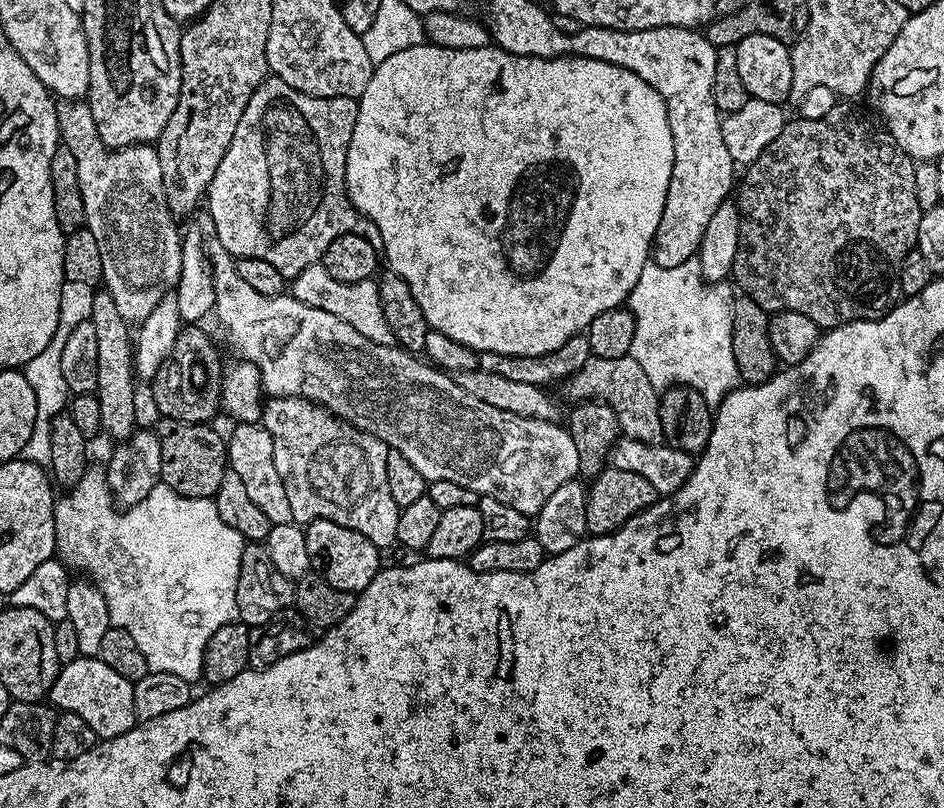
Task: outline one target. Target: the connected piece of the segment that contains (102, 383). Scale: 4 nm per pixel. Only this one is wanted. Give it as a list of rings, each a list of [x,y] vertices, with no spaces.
[[[96,290],[92,293],[92,314],[91,322],[98,334],[98,382],[96,383],[95,394],[102,406],[102,429],[109,432],[114,441],[124,442],[133,433],[136,420],[136,390],[132,386],[134,381],[134,348],[132,340],[128,338],[128,326],[124,322],[125,313],[116,305],[115,298],[108,291]]]

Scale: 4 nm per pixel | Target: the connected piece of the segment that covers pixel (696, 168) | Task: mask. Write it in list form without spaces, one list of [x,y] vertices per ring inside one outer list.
[[[666,24],[660,28],[634,29],[632,32],[606,28],[593,32],[581,30],[574,36],[577,49],[587,49],[584,47],[592,40],[597,48],[594,52],[597,60],[631,68],[654,86],[668,103],[676,165],[654,241],[654,260],[664,267],[676,267],[699,253],[706,226],[710,226],[718,206],[726,203],[732,192],[734,161],[722,138],[722,114],[716,108],[712,93],[717,45],[711,44],[700,32],[703,31],[692,26]]]

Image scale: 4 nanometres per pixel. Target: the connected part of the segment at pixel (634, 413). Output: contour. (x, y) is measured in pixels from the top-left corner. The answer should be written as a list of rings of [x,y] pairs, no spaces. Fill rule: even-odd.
[[[630,355],[622,358],[592,356],[582,367],[567,377],[566,384],[572,402],[600,401],[611,407],[617,416],[619,431],[627,439],[637,440],[645,446],[660,446],[665,443],[664,420],[660,417],[661,397],[646,378],[642,366]]]

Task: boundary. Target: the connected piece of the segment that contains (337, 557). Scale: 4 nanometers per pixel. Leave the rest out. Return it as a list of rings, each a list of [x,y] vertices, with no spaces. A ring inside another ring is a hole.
[[[323,518],[311,520],[304,528],[304,533],[306,534],[306,550],[310,550],[311,571],[326,578],[326,582],[330,582],[330,586],[338,590],[353,594],[363,592],[366,586],[370,586],[370,582],[382,567],[381,549],[376,548],[374,542],[370,542],[370,538],[338,522]]]

